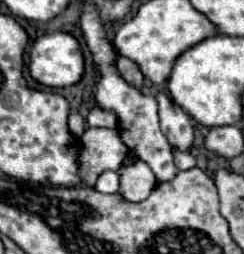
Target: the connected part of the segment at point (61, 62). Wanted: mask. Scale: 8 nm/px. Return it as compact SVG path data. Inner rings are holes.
M47 33L33 43L27 67L31 79L41 85L75 85L83 75L83 55L79 41L69 33Z

